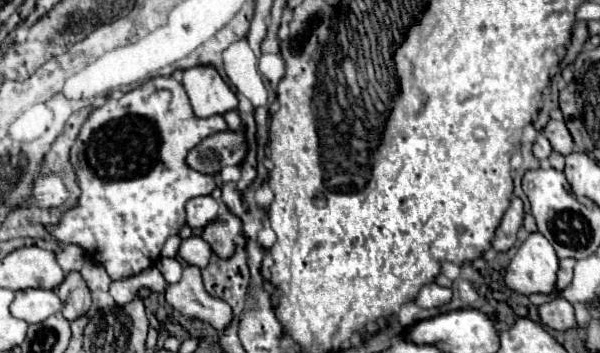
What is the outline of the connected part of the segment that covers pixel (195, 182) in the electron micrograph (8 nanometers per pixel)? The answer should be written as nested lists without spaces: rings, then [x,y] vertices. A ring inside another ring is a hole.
[[[155,77],[125,95],[107,97],[103,107],[91,111],[69,153],[81,187],[81,199],[77,199],[75,207],[65,211],[57,225],[45,225],[45,231],[59,243],[81,247],[95,263],[105,267],[111,279],[141,273],[161,257],[161,247],[167,237],[177,235],[185,225],[185,203],[193,197],[209,195],[215,189],[213,177],[189,169],[185,157],[205,137],[225,129],[227,123],[221,115],[197,119],[183,85],[173,77]]]

